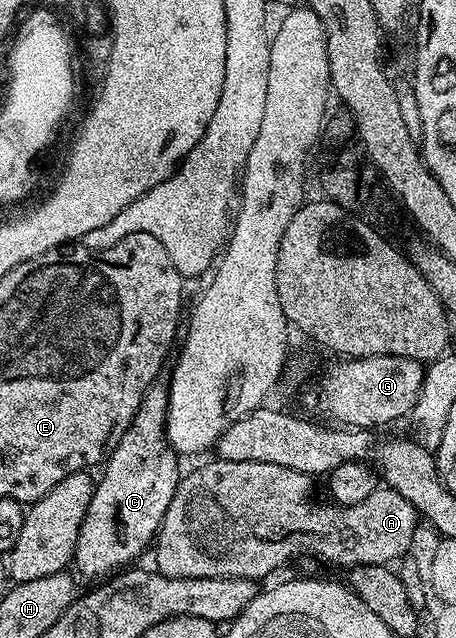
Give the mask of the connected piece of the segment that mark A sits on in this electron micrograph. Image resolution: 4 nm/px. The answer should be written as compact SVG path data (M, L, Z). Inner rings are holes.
M211 459L205 463L201 469L196 469L192 474L181 476L180 486L174 491L174 499L170 499L170 507L160 524L160 531L154 538L154 550L156 549L156 565L163 576L166 577L229 577L230 579L250 579L259 582L260 577L268 577L275 569L283 567L287 561L292 561L295 557L300 557L303 553L309 553L312 557L317 557L320 561L329 561L332 565L348 565L355 567L358 565L386 565L391 566L399 562L413 548L416 536L416 521L418 514L414 506L406 503L398 491L387 487L378 487L362 503L353 505L319 505L312 501L312 481L313 478L302 471L294 471L290 467L278 467L278 463L258 463L257 461L221 461Z

